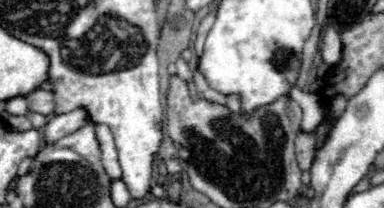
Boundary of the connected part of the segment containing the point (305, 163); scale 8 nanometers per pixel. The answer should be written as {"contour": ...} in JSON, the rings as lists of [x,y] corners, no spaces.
{"contour":[[[298,133],[296,137],[296,159],[300,167],[310,167],[312,165],[312,155],[314,155],[314,145],[316,145],[316,137],[306,135],[306,133]]]}

